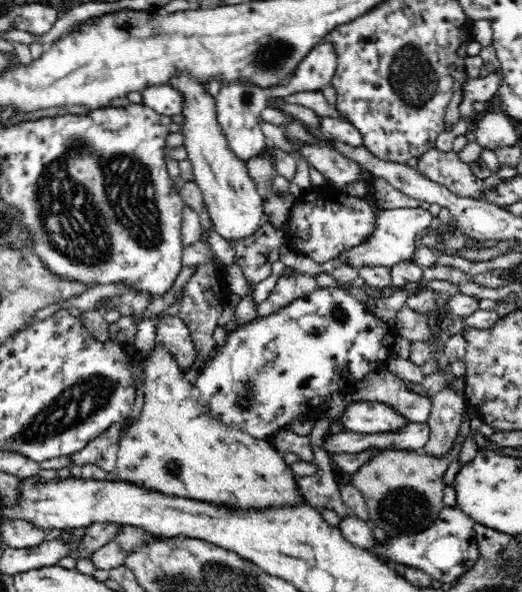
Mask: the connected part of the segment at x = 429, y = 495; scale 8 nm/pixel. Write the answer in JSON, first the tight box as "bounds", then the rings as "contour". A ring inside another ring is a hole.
{"bounds":[350,406,476,537],"contour":[[[465,406],[462,424],[452,450],[444,456],[430,456],[421,451],[386,449],[371,458],[358,472],[351,474],[350,481],[361,493],[367,504],[370,519],[376,520],[380,528],[390,537],[414,536],[433,525],[445,508],[442,481],[448,466],[456,459],[462,442],[470,433],[470,417],[476,412],[474,406]]]}

